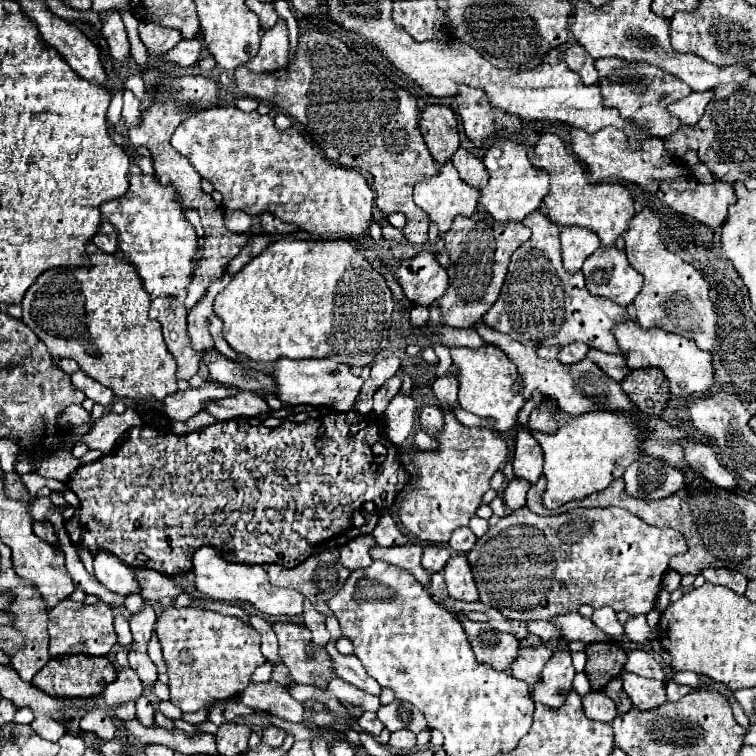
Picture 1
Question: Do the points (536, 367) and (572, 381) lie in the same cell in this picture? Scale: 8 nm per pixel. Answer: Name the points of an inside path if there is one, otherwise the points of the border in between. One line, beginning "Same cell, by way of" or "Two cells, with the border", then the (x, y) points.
Same cell, by way of (554, 377)

